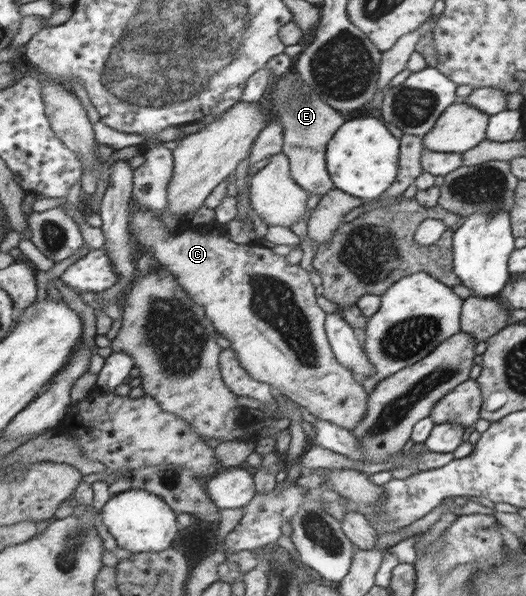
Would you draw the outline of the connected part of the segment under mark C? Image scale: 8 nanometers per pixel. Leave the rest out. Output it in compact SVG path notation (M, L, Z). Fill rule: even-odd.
M135 201L132 202L130 206L130 231L132 231L134 238L144 247L148 248L149 251L154 253L154 261L166 265L173 272L173 277L178 280L178 283L182 285L182 288L186 290L186 293L188 293L192 299L198 304L206 307L206 316L215 324L215 327L218 329L221 336L229 339L231 342L230 348L236 351L240 365L250 373L250 376L253 376L258 382L271 384L279 393L288 396L298 405L306 408L318 419L333 422L342 428L350 430L361 424L365 419L365 414L369 412L370 395L368 395L366 388L364 388L360 382L356 382L354 373L342 365L334 355L334 350L332 349L327 330L325 329L325 322L329 313L327 313L324 308L321 308L318 305L318 302L316 302L316 286L311 280L310 272L306 272L304 268L300 268L298 265L292 266L292 264L288 264L284 256L278 256L274 250L262 247L258 243L252 244L251 246L244 246L244 244L239 244L236 241L232 242L232 240L230 240L228 236L224 236L220 230L216 230L216 232L204 232L204 230L202 230L202 232L200 232L200 230L192 230L192 228L190 228L190 230L172 234L172 232L168 230L168 226L166 226L154 212L142 208L140 204Z

